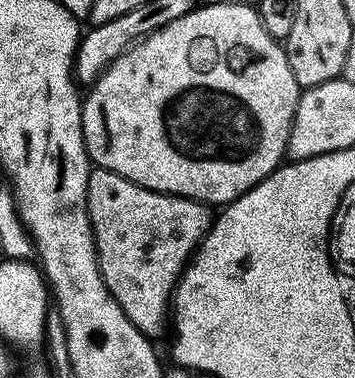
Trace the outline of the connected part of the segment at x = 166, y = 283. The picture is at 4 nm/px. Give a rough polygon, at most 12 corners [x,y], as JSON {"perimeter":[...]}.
{"perimeter":[[89,176],[104,281],[149,339],[209,210],[187,197]]}

